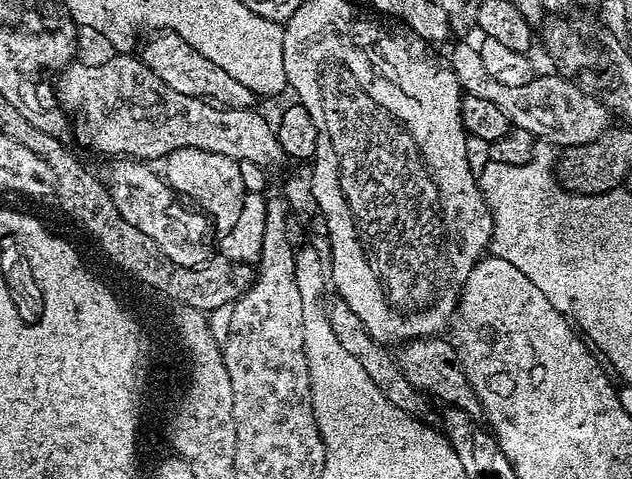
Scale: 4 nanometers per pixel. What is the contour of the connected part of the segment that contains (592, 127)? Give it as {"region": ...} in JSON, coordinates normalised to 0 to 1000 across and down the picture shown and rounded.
{"region":[[[737,81],[726,86],[731,88],[714,106],[709,121],[712,146],[722,157],[725,180],[731,184],[733,196],[745,194],[753,198],[753,207],[772,207],[772,215],[785,215],[785,223],[791,223],[791,232],[804,240],[812,267],[835,273],[847,290],[867,290],[878,307],[929,303],[967,267],[968,238],[962,221],[903,163],[848,157],[823,182],[802,182],[772,157],[759,123],[755,92],[742,94]]]}

